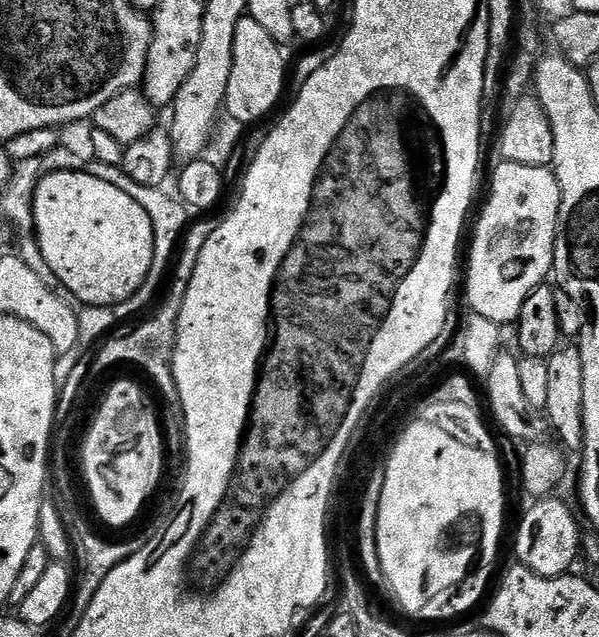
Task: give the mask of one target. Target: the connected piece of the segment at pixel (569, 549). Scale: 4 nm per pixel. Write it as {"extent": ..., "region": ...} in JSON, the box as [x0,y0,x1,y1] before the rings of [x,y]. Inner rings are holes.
{"extent":[515,498,581,578],"region":[[[539,498],[534,501],[535,504],[532,506],[531,509],[528,510],[527,513],[523,516],[523,521],[519,524],[519,533],[515,536],[515,552],[517,555],[519,555],[518,563],[522,565],[522,567],[528,568],[529,570],[533,570],[533,574],[537,574],[538,576],[544,576],[545,578],[557,578],[558,576],[565,576],[568,575],[572,571],[571,568],[575,564],[575,559],[578,558],[578,556],[581,556],[581,535],[579,536],[579,520],[580,517],[577,515],[575,517],[575,512],[573,509],[570,508],[569,505],[566,504],[563,500],[555,500],[559,498]]]}

